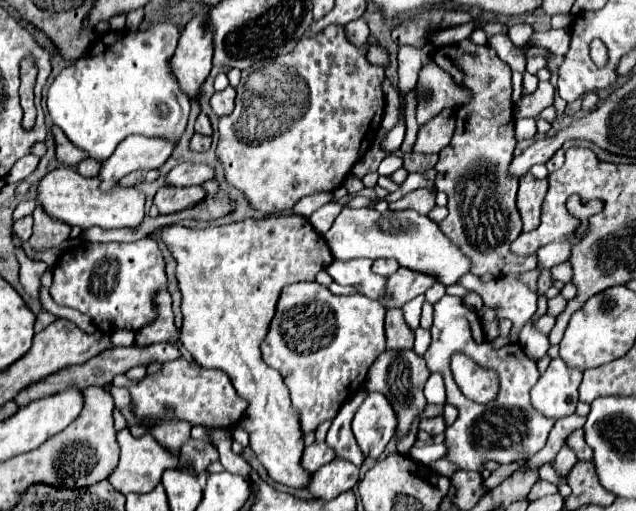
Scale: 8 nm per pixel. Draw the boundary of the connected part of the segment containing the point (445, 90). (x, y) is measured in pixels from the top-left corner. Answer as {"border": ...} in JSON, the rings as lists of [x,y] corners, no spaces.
{"border":[[[426,62],[420,68],[418,86],[422,86],[424,90],[428,90],[432,94],[432,98],[416,110],[416,120],[420,126],[430,122],[442,108],[456,108],[456,106],[460,106],[460,102],[464,104],[468,98],[468,94],[466,94],[468,90],[458,88],[450,80],[450,76],[434,62]]]}

